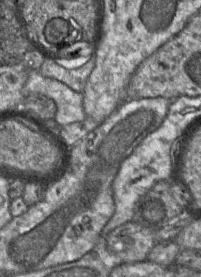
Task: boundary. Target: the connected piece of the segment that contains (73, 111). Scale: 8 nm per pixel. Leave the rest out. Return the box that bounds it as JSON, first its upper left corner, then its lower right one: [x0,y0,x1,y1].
[24,70,87,127]

